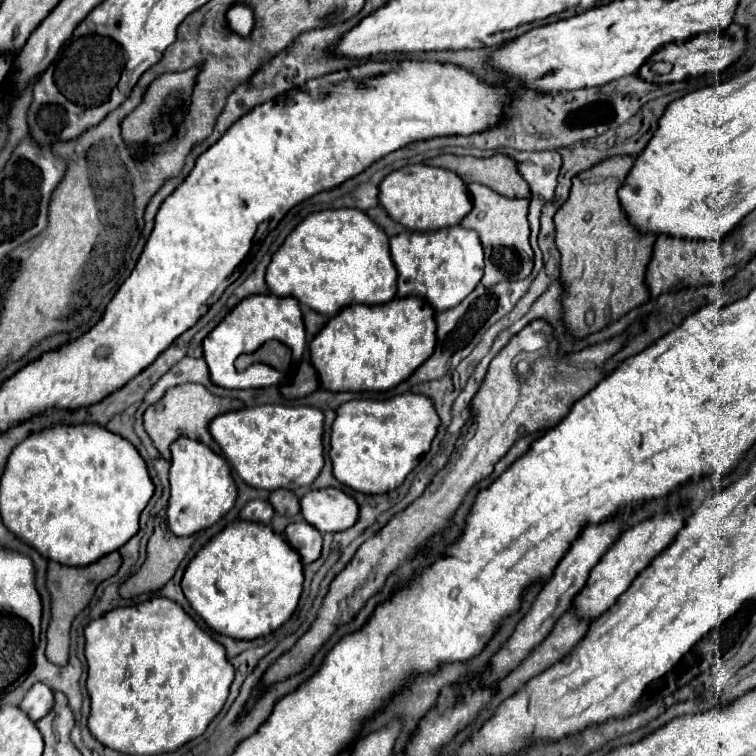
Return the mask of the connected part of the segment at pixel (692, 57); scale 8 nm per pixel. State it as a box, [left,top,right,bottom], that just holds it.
[640,24,746,82]

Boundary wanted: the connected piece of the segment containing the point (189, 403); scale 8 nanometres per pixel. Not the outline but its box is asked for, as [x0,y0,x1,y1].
[144,384,244,460]

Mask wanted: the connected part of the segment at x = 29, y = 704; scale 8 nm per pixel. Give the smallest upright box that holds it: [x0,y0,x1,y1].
[20,684,54,722]

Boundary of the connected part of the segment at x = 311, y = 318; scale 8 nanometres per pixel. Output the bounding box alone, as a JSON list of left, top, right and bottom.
[304,310,326,338]

